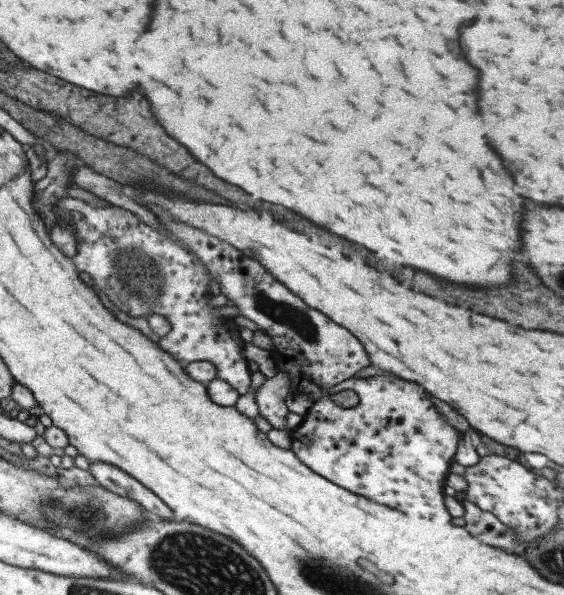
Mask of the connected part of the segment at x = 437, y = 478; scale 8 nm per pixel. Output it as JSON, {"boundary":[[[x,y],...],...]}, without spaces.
{"boundary":[[[379,372],[379,376],[343,380],[329,394],[341,390],[353,390],[359,402],[353,408],[341,408],[329,396],[315,400],[301,424],[291,432],[291,452],[309,470],[347,492],[403,514],[437,516],[441,522],[449,522],[449,512],[443,506],[443,488],[457,450],[459,430],[449,426],[437,412],[425,388]]]}

